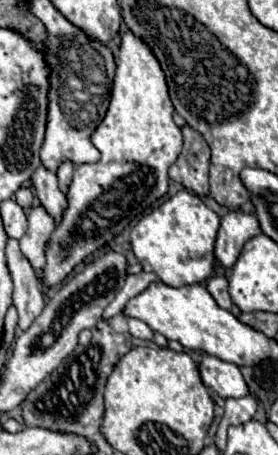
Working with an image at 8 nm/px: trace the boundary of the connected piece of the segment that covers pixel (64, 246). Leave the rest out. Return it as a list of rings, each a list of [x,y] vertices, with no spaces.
[[[132,32],[122,36],[120,58],[112,86],[112,98],[104,120],[92,134],[92,144],[100,150],[102,158],[96,164],[78,164],[74,168],[74,178],[68,188],[66,200],[68,206],[62,214],[62,220],[56,224],[46,252],[46,264],[40,274],[40,282],[48,288],[56,288],[62,280],[92,252],[112,242],[132,220],[140,218],[156,200],[168,192],[168,168],[176,162],[182,150],[182,132],[172,120],[172,102],[168,98],[168,86],[164,72],[150,52],[150,48],[138,40]]]

